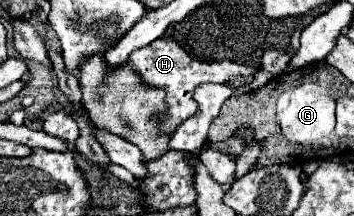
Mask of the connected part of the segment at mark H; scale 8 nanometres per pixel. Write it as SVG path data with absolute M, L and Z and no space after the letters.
M157 39L153 43L149 43L147 47L141 47L137 51L133 51L127 59L129 67L141 77L143 85L147 87L157 87L165 91L165 103L167 109L157 113L157 121L159 121L159 129L165 135L175 133L177 125L181 125L185 119L193 117L193 113L197 113L197 101L193 99L193 91L197 85L201 83L225 83L235 75L253 75L257 73L253 67L247 65L239 65L239 63L231 63L231 61L219 61L219 63L201 63L197 59L191 59L173 39Z

